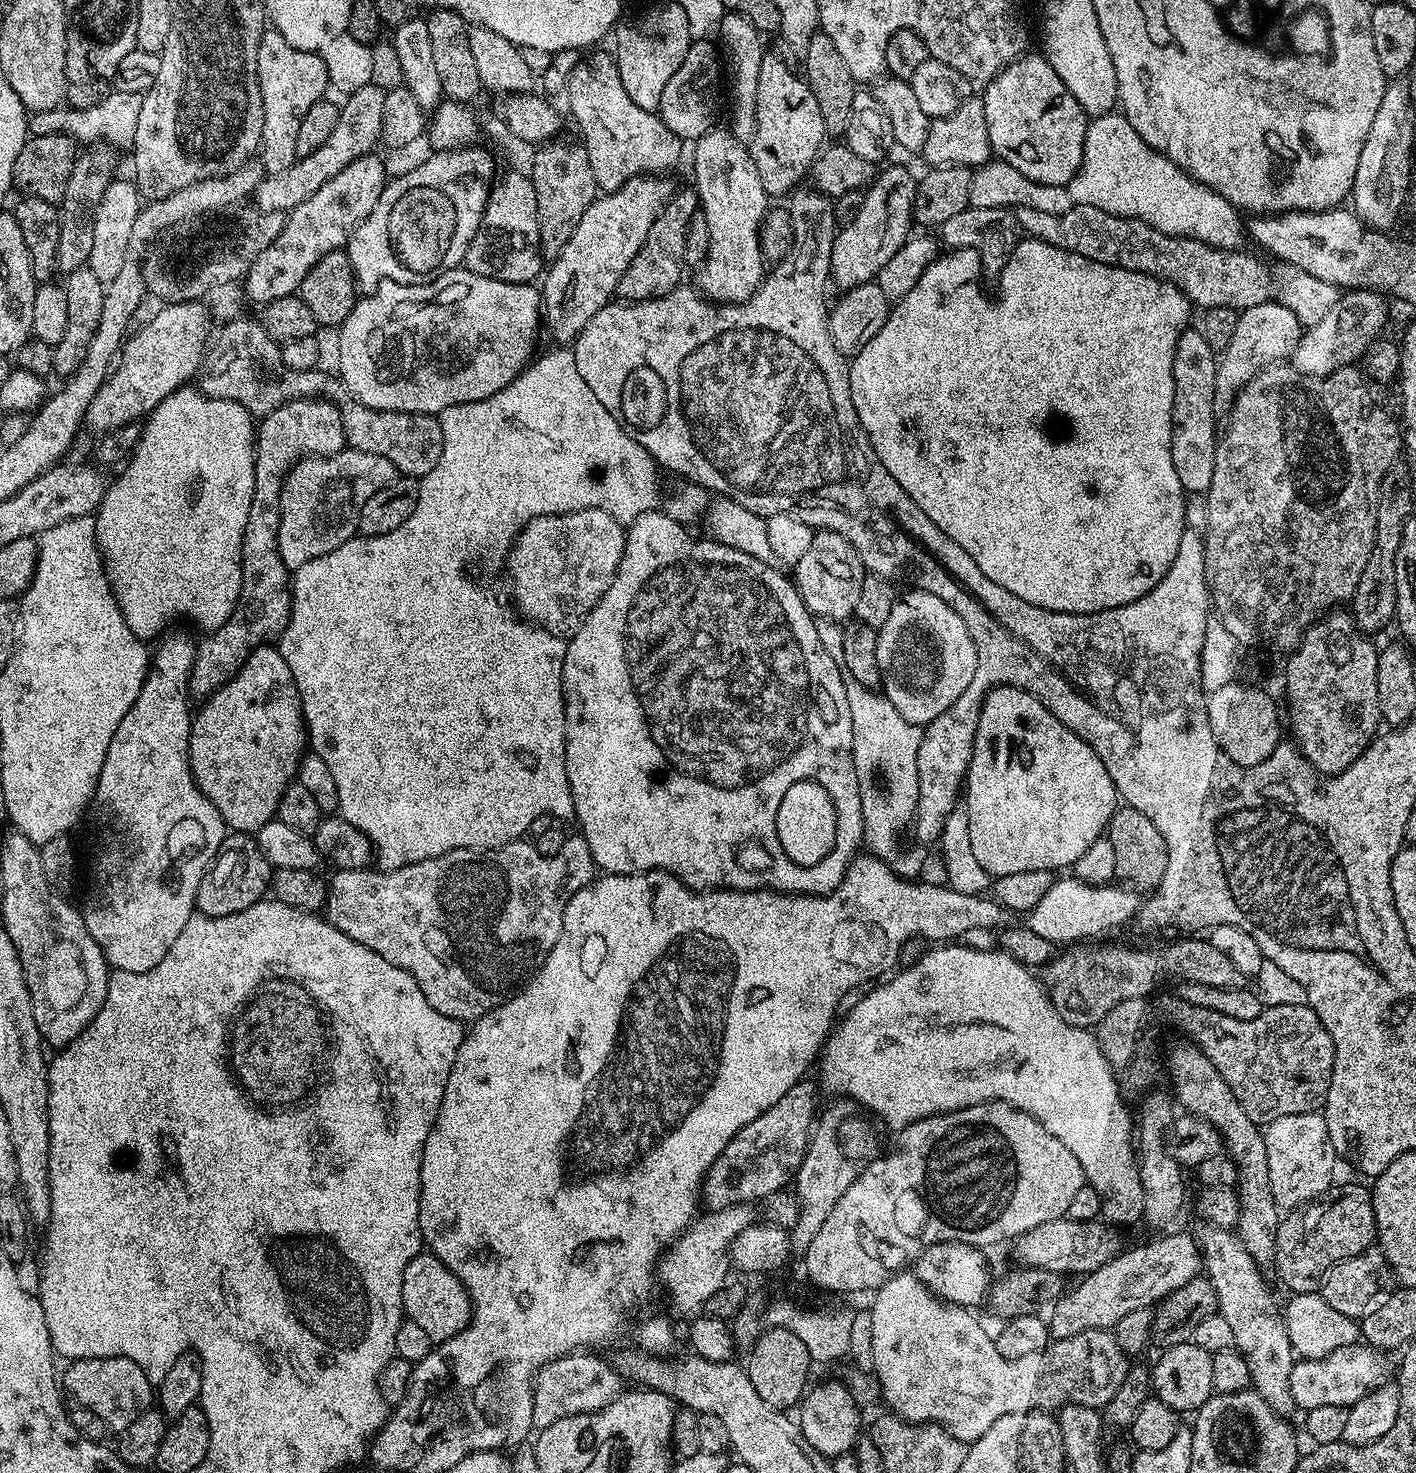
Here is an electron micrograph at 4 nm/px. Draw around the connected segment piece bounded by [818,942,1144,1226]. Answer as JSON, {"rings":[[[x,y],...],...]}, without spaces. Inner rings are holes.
{"rings":[[[944,942],[939,946],[929,947],[918,963],[907,965],[900,971],[888,978],[893,978],[893,980],[885,979],[880,982],[885,982],[885,984],[877,983],[875,985],[877,988],[873,992],[866,993],[845,1014],[844,1021],[841,1024],[839,1021],[833,1027],[828,1039],[824,1041],[822,1055],[818,1060],[821,1080],[819,1083],[821,1085],[824,1083],[830,1091],[836,1092],[832,1094],[839,1094],[849,1100],[857,1100],[873,1117],[879,1118],[885,1125],[888,1123],[890,1127],[897,1128],[897,1130],[907,1128],[915,1120],[925,1120],[928,1116],[941,1116],[943,1112],[962,1110],[966,1106],[974,1106],[987,1100],[1001,1100],[1012,1104],[1018,1110],[1022,1110],[1038,1122],[1042,1122],[1042,1126],[1046,1126],[1046,1130],[1050,1130],[1050,1134],[1054,1134],[1054,1138],[1058,1138],[1058,1142],[1062,1142],[1062,1146],[1066,1146],[1066,1150],[1070,1150],[1070,1154],[1074,1154],[1074,1158],[1078,1158],[1084,1171],[1085,1181],[1092,1184],[1094,1190],[1098,1190],[1098,1194],[1104,1197],[1102,1216],[1107,1223],[1113,1226],[1141,1223],[1144,1207],[1142,1206],[1142,1182],[1140,1181],[1138,1152],[1134,1147],[1133,1113],[1131,1116],[1127,1106],[1124,1105],[1123,1098],[1125,1099],[1125,1097],[1122,1095],[1122,1089],[1117,1084],[1116,1075],[1113,1074],[1111,1066],[1106,1062],[1095,1035],[1089,1029],[1070,1026],[1070,1022],[1062,1022],[1062,1014],[1058,1014],[1058,1010],[1054,1010],[1043,983],[1037,977],[1036,980],[1032,977],[1033,969],[1025,964],[1020,964],[1011,954],[1001,950],[983,952],[980,948],[967,948],[964,942]]]}

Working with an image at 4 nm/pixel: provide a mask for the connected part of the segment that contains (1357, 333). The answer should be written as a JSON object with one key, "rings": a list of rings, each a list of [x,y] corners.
{"rings":[[[1367,288],[1345,291],[1318,323],[1303,329],[1298,346],[1290,357],[1291,367],[1302,376],[1329,376],[1334,370],[1355,365],[1383,333],[1380,331],[1388,320],[1384,300],[1380,292]]]}

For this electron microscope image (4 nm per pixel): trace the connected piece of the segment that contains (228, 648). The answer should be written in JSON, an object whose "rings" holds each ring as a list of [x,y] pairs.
{"rings":[[[309,398],[291,400],[270,415],[263,417],[256,428],[256,469],[254,470],[254,498],[250,502],[250,514],[242,538],[242,590],[240,602],[232,611],[232,616],[220,628],[207,633],[208,640],[200,640],[196,650],[196,661],[192,667],[190,692],[193,697],[207,698],[227,680],[231,680],[251,652],[279,641],[284,627],[292,613],[292,594],[290,591],[290,569],[284,564],[278,550],[278,530],[280,529],[280,495],[284,489],[284,479],[288,471],[299,460],[309,456],[333,456],[343,452],[348,439],[344,433],[344,423],[340,413],[340,404],[328,398]]]}

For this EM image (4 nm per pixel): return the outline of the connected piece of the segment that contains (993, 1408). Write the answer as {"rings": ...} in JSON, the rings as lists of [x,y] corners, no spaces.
{"rings":[[[901,1270],[886,1283],[881,1284],[875,1289],[874,1295],[871,1297],[872,1305],[870,1311],[873,1320],[873,1366],[874,1376],[880,1386],[880,1396],[889,1404],[891,1411],[899,1416],[901,1420],[909,1424],[939,1424],[943,1426],[948,1433],[954,1438],[971,1442],[982,1438],[982,1434],[986,1434],[986,1430],[990,1430],[990,1426],[994,1426],[994,1422],[998,1422],[998,1418],[1002,1418],[1006,1414],[1014,1414],[1015,1412],[1030,1412],[1033,1410],[1056,1410],[1061,1406],[1075,1402],[1087,1405],[1090,1398],[1095,1395],[1092,1390],[1092,1380],[1088,1380],[1089,1376],[1084,1376],[1084,1372],[1090,1372],[1090,1362],[1092,1360],[1112,1360],[1112,1356],[1108,1356],[1108,1352],[1100,1352],[1100,1356],[1096,1356],[1096,1352],[1092,1352],[1091,1356],[1079,1356],[1074,1364],[1064,1364],[1064,1356],[1072,1356],[1072,1352],[1060,1352],[1060,1348],[1056,1348],[1056,1352],[1048,1352],[1048,1356],[1028,1356],[1025,1354],[1022,1358],[1002,1358],[1002,1354],[998,1354],[996,1342],[993,1333],[987,1332],[980,1325],[980,1320],[975,1315],[973,1309],[963,1308],[957,1304],[950,1304],[946,1300],[941,1300],[939,1296],[935,1296],[923,1282],[917,1278],[915,1271]]]}

